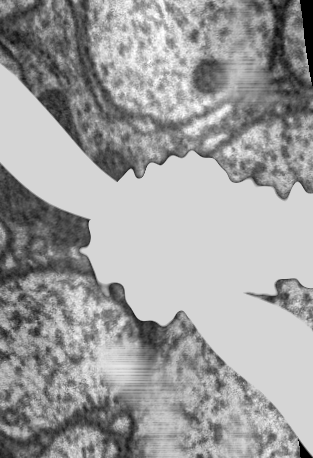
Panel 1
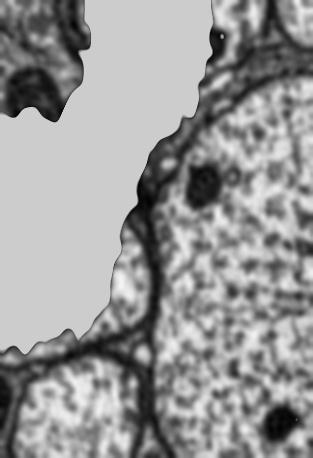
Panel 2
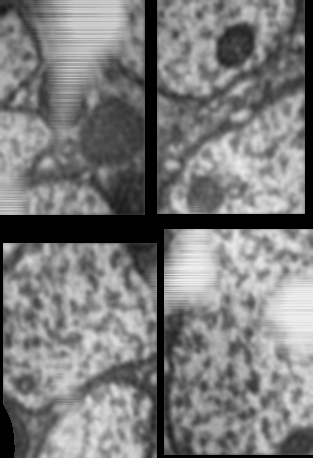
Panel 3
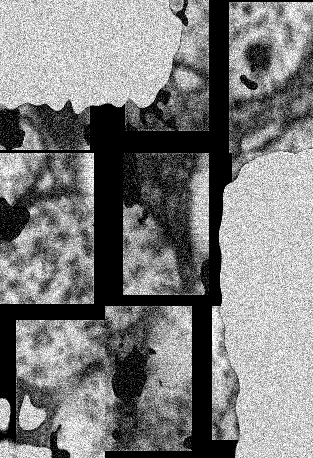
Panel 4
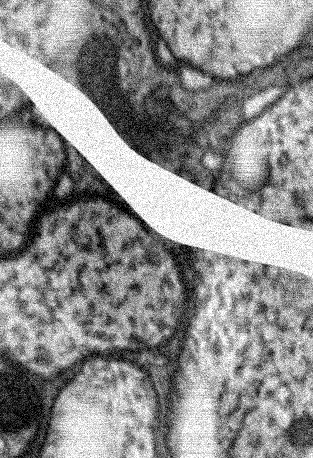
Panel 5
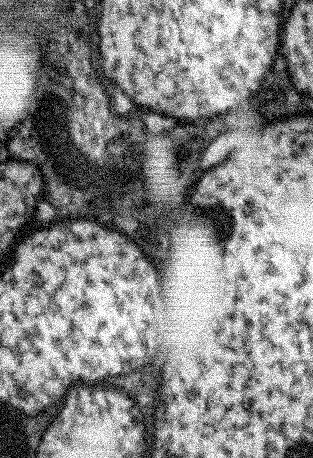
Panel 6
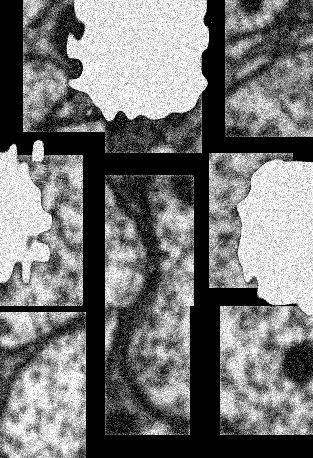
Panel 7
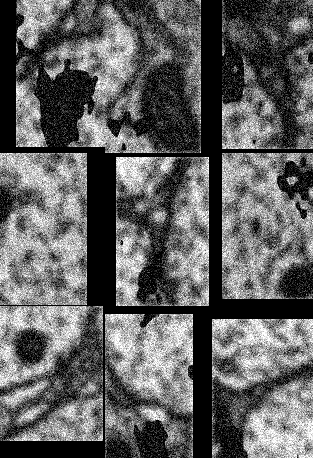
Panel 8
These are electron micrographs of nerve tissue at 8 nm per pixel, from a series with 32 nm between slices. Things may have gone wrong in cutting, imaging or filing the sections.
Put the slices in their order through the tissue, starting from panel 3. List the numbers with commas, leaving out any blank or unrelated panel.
3, 2, 1, 8, 7, 4, 5, 6

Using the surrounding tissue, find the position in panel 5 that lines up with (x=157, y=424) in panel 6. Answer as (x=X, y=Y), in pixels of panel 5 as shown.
(x=171, y=410)

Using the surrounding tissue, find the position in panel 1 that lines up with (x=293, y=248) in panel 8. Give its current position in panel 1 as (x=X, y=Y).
(x=252, y=453)

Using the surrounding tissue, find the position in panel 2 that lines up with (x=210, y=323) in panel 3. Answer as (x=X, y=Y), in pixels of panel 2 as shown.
(x=183, y=308)

